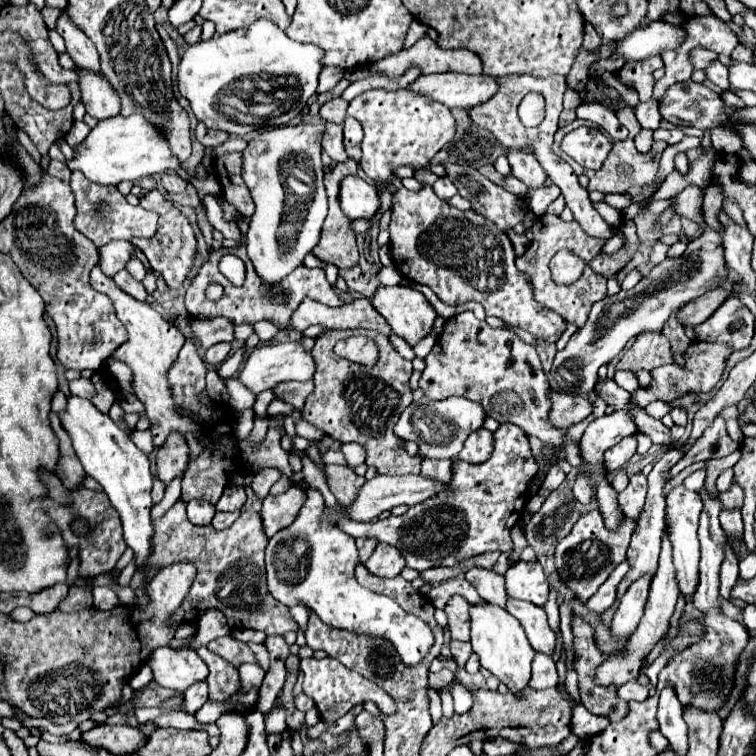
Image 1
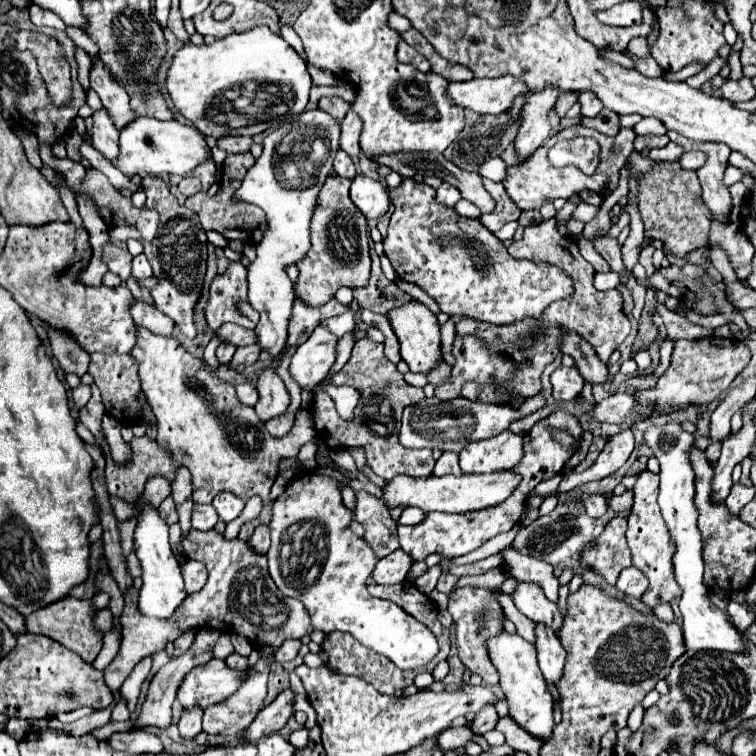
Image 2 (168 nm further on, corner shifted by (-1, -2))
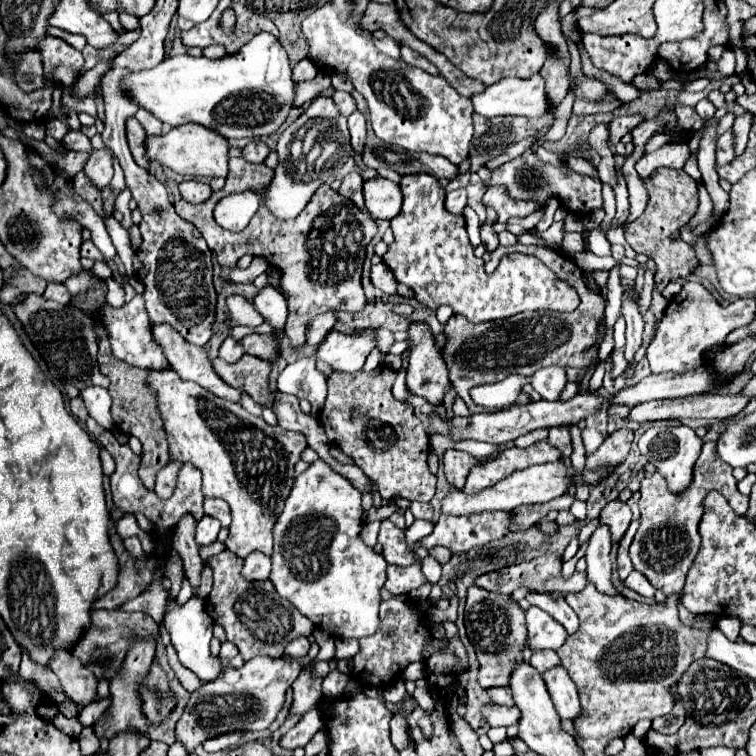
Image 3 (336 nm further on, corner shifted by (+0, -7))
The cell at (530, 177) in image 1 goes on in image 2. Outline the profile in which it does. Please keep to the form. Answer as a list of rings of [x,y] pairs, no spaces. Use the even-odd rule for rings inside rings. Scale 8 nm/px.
[[[547,85],[543,91],[535,91],[527,97],[527,107],[523,107],[521,129],[515,137],[517,155],[529,159],[531,153],[549,137],[551,125],[547,123],[549,111],[555,107],[559,89]]]

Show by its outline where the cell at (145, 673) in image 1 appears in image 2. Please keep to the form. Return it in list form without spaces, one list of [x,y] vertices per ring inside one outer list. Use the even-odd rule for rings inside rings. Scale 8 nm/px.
[[[120,700],[121,702],[117,703],[111,713],[110,721],[126,721],[130,718],[130,712],[127,710],[127,705],[125,701]]]

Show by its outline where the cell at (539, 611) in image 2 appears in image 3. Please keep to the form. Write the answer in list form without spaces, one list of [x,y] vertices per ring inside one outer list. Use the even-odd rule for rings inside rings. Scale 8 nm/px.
[[[530,606],[526,610],[526,626],[528,626],[528,646],[532,650],[542,648],[558,650],[568,636],[566,628],[562,628],[560,622],[556,622],[538,606]]]

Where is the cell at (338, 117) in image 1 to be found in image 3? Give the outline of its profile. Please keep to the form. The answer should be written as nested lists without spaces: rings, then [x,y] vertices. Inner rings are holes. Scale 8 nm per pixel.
[[[334,92],[332,100],[334,100],[334,106],[340,110],[342,116],[350,116],[356,110],[356,102],[348,92]]]

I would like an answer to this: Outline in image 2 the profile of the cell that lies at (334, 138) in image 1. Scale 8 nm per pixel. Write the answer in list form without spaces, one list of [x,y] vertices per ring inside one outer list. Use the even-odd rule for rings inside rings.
[[[339,151],[335,155],[335,171],[341,175],[341,177],[347,177],[347,179],[353,179],[357,175],[355,171],[355,165],[353,161],[349,159],[349,155],[345,151]]]

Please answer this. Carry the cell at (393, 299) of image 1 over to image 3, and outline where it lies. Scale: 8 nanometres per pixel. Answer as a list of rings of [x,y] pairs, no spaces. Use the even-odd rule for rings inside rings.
[[[410,322],[408,324],[408,370],[406,370],[406,384],[416,396],[424,396],[430,404],[440,404],[444,392],[450,386],[448,368],[444,362],[442,352],[436,346],[436,338],[426,322]]]

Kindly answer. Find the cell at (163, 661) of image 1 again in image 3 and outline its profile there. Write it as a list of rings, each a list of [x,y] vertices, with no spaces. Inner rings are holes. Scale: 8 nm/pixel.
[[[258,656],[242,668],[222,668],[216,680],[204,682],[190,694],[182,718],[176,724],[176,738],[192,752],[198,744],[228,730],[264,730],[268,728],[284,704],[284,694],[300,674],[302,664],[286,658]]]

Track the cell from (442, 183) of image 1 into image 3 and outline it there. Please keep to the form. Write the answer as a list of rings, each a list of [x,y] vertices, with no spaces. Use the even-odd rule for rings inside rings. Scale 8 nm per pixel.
[[[458,188],[458,190],[448,192],[444,206],[446,206],[446,210],[452,212],[452,214],[462,214],[462,210],[464,210],[464,206],[466,206],[466,190],[464,190],[464,188]]]

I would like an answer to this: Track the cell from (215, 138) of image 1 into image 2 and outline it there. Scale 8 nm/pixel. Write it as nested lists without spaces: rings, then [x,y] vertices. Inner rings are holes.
[[[221,137],[217,145],[225,149],[227,153],[249,153],[253,139],[251,137]]]

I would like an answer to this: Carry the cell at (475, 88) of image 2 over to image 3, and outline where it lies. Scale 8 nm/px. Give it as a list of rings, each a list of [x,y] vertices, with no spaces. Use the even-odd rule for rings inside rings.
[[[540,74],[532,78],[502,78],[500,82],[486,86],[484,92],[474,94],[470,100],[474,112],[486,118],[506,114],[536,118],[548,112],[544,80]]]

